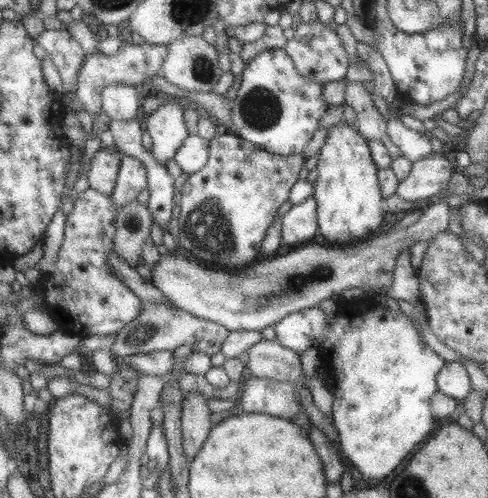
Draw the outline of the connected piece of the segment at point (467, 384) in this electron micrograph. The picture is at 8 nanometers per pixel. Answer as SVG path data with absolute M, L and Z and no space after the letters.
M459 361L446 362L436 377L438 392L464 402L471 390L471 381L464 364Z

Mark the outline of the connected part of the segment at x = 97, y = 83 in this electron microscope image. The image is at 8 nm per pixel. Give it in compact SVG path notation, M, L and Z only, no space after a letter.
M133 42L117 43L117 51L114 54L102 54L94 52L87 54L84 64L80 67L79 89L77 96L86 107L86 112L95 117L102 109L102 91L109 84L120 83L126 85L142 84L151 76L161 72L164 57L168 53L168 45L154 45L143 42L142 45Z

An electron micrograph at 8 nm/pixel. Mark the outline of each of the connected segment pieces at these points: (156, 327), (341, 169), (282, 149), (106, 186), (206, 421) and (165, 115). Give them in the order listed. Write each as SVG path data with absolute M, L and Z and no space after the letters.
M161 302L161 304L144 305L140 316L117 333L116 341L109 350L118 357L127 357L154 351L173 351L180 345L192 345L193 350L213 355L221 351L222 343L229 334L228 328L219 322L198 318L174 305Z
M341 122L332 127L325 144L320 148L320 159L316 168L318 179L314 183L314 198L317 202L317 222L319 234L335 245L348 245L356 242L356 238L366 238L370 232L378 230L384 222L382 201L385 199L380 192L379 168L371 157L367 138L362 136L354 126Z
M270 49L246 62L242 84L232 100L232 122L240 138L280 156L300 154L319 129L322 115L329 109L321 82L307 79L282 49Z
M115 145L95 152L87 172L89 187L106 195L114 193L123 155Z
M197 391L189 392L187 396L181 411L182 446L184 454L192 462L194 456L200 452L204 441L208 439L214 424L206 396Z
M172 98L168 104L152 111L146 120L146 132L153 140L150 152L164 166L174 158L176 151L183 145L183 140L189 135L185 117L187 107L186 104Z

